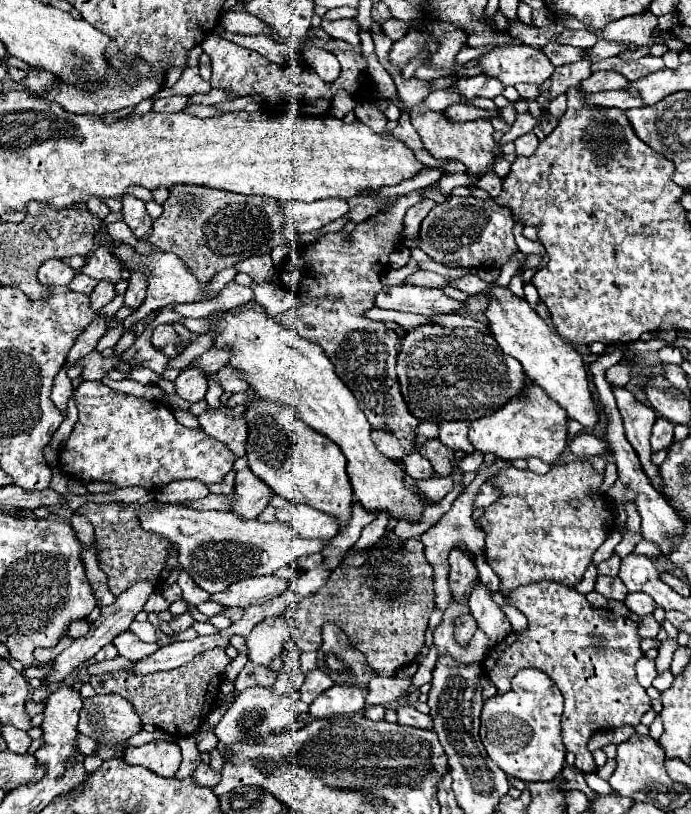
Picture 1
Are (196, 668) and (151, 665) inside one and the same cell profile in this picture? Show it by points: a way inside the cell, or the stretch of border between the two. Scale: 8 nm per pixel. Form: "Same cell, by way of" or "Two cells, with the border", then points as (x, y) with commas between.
Two cells, with the border (133, 672), (137, 675), (148, 675), (158, 673), (159, 671), (178, 669), (181, 665), (185, 665), (191, 659), (206, 651)

